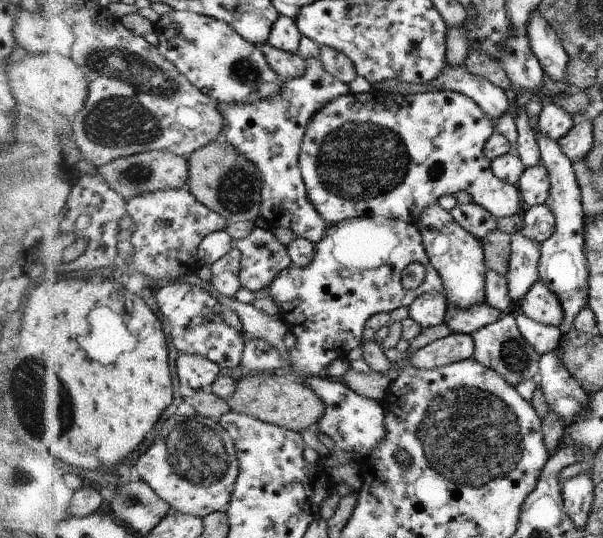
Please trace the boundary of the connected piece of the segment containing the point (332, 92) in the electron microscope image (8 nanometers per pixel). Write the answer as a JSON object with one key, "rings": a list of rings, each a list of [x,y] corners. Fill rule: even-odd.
{"rings":[[[306,58],[305,63],[305,75],[290,82],[286,81],[284,88],[279,85],[268,89],[264,95],[268,100],[255,104],[222,103],[222,112],[230,122],[226,126],[223,139],[234,144],[235,148],[260,168],[264,182],[261,216],[268,221],[268,228],[291,228],[296,236],[313,241],[316,245],[324,238],[330,224],[316,212],[316,208],[308,200],[308,192],[299,167],[299,152],[310,118],[320,108],[329,104],[330,100],[344,96],[349,92],[349,87],[326,72],[319,58]],[[280,89],[282,92],[275,94]]]}

